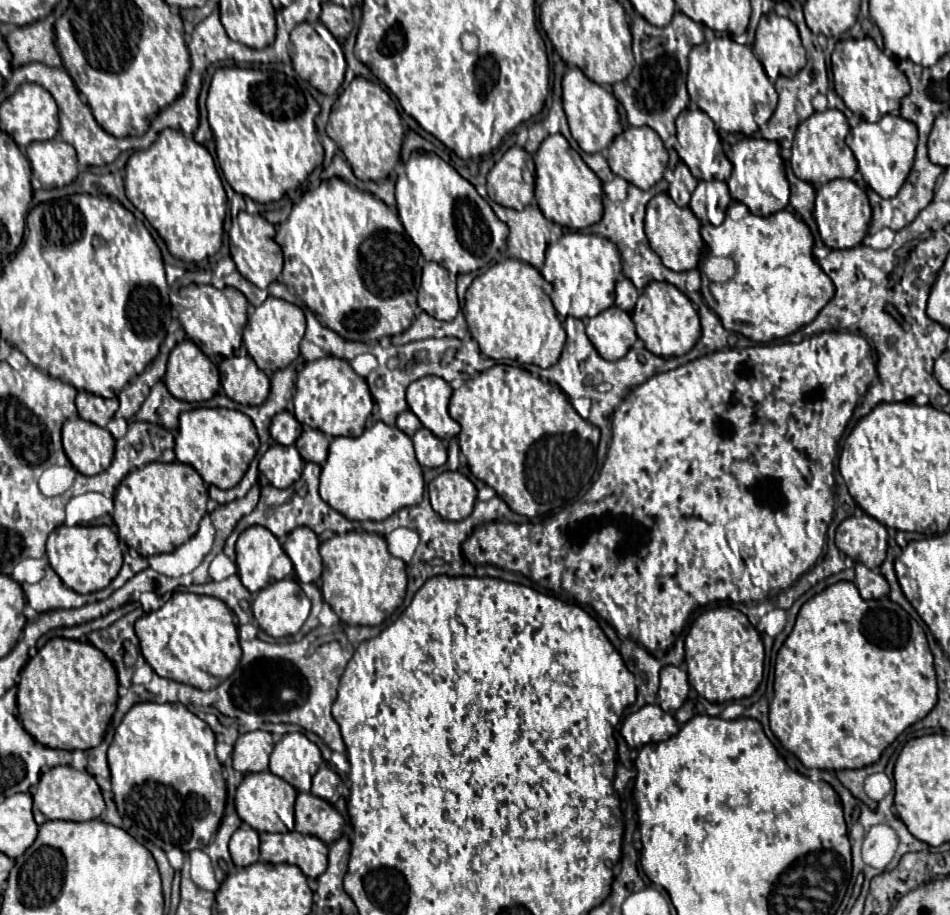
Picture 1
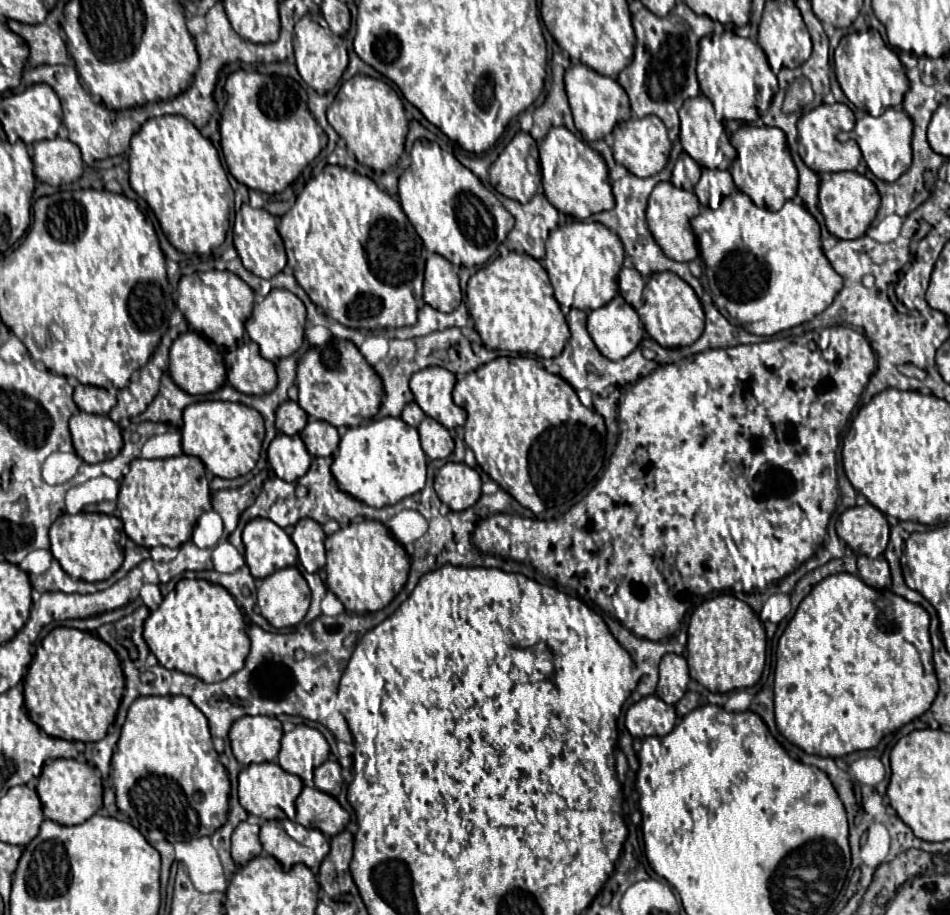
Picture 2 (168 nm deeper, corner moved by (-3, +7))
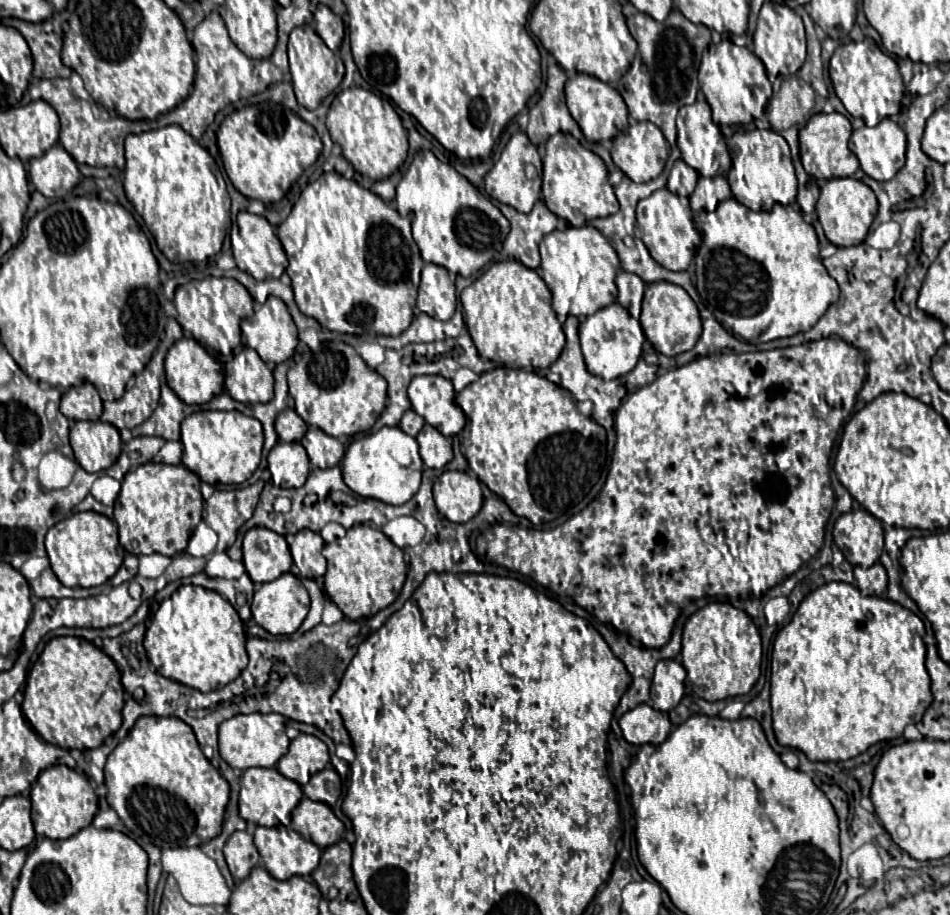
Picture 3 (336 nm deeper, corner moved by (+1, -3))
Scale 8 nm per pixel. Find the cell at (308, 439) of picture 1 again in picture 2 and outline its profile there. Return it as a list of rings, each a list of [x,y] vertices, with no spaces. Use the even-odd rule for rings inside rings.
[[[309,420],[301,432],[301,440],[305,442],[311,456],[333,456],[339,448],[339,432],[335,426],[323,420]]]

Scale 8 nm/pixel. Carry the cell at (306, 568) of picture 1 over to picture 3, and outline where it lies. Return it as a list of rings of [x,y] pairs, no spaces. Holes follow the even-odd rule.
[[[299,530],[291,538],[291,556],[303,578],[319,578],[325,574],[325,558],[321,554],[323,544],[323,538],[313,530]]]

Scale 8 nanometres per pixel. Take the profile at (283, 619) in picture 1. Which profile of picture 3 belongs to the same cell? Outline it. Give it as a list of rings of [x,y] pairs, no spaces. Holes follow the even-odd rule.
[[[287,572],[287,574],[279,576],[273,582],[261,584],[255,590],[251,612],[253,612],[253,620],[261,628],[271,632],[273,636],[289,636],[301,626],[301,622],[305,620],[305,616],[309,612],[309,594],[307,594],[307,590],[303,588],[303,584],[301,584],[301,580],[297,576]]]

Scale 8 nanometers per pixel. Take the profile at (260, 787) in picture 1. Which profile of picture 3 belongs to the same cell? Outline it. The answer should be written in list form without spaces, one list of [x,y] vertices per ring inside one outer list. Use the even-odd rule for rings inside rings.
[[[249,768],[241,776],[239,790],[239,814],[243,820],[257,826],[289,826],[291,810],[303,798],[303,790],[297,782],[283,778],[275,768]]]

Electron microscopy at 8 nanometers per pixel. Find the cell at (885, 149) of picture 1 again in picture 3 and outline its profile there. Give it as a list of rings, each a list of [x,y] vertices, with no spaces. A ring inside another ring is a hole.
[[[891,118],[873,128],[853,130],[849,146],[859,158],[861,170],[873,180],[887,182],[905,166],[905,132]]]

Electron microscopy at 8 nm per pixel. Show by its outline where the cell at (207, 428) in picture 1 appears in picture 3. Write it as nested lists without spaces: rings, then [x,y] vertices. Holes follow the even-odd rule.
[[[201,410],[193,412],[181,422],[181,444],[183,444],[183,460],[181,464],[195,472],[203,482],[215,484],[241,484],[251,478],[261,462],[263,450],[263,428],[261,422],[245,416],[237,410],[233,412],[217,412],[217,410]]]

